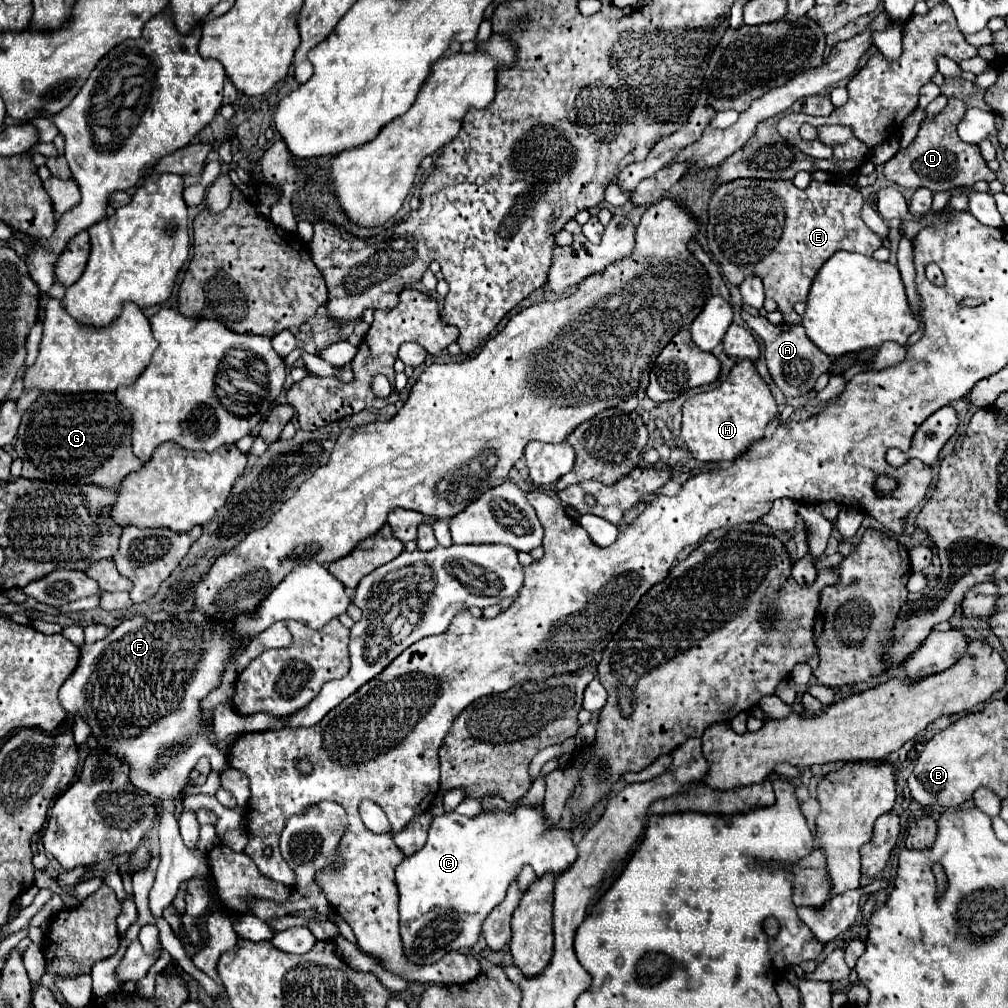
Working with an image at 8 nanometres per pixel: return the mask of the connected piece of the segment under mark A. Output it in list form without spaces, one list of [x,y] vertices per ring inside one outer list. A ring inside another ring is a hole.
[[[742,311],[742,319],[764,341],[764,347],[766,347],[766,363],[768,363],[770,375],[772,375],[774,383],[782,389],[782,393],[786,397],[802,397],[802,395],[808,395],[808,391],[814,389],[816,379],[822,373],[828,371],[830,357],[826,353],[822,353],[810,341],[810,337],[806,335],[804,327],[802,325],[788,325],[788,323],[774,325],[766,317],[748,315],[744,311]]]

